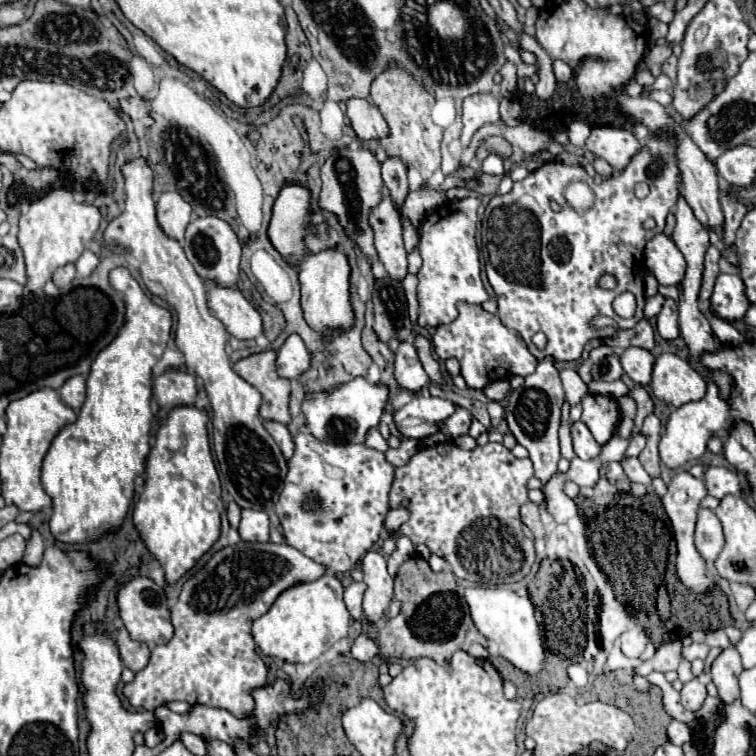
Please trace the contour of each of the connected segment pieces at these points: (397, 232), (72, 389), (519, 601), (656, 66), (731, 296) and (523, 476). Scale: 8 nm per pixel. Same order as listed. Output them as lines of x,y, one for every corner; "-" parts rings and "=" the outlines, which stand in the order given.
387,194
383,202
373,210
371,226
375,230
375,248
379,260
383,262
389,276
401,282
407,276
407,252
403,248
399,214
=
73,376
69,378
63,388
59,388
59,396
61,400
73,408
75,412
79,412
79,408
83,406
85,402
85,378
83,376
=
499,586
499,588
465,588
463,596
469,604
471,610
471,620
475,622
475,628
493,644
497,644
499,654
509,660
515,668
527,672
527,674
537,674
543,666
543,638
541,638
541,628
533,616
533,604
525,596
515,594
513,590
=
657,44
657,46
651,46
647,48
645,52
645,66
647,70
657,78
661,74
661,66
667,62
667,58
671,56
671,44
=
719,274
711,294
711,308
727,322
735,322
745,316
749,300
739,274
=
453,442
423,446
405,466
395,468
389,506
399,508
407,498
409,520
391,538
407,536
415,546
425,544
449,562
457,578
491,586
519,582
535,562
533,540
523,534
519,518
531,476
531,460
515,458
503,444
489,442
473,450
461,450

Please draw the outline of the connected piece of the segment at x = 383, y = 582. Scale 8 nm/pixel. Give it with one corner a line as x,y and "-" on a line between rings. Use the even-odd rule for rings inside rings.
369,550
361,560
363,582
367,584
363,598
363,612
369,622
377,624
393,600
393,578
387,572
387,558
375,550

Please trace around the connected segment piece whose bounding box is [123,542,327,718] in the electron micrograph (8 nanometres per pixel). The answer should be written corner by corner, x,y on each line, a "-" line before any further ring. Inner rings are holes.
239,542
235,546
227,546
211,556
211,560
191,576
179,594
175,608
171,610
171,624
177,628
177,634
163,644
151,650
151,658
147,668
135,674
135,680
125,684
123,692
127,700
135,708
155,710
161,704
183,700
189,704
205,704
215,708
225,708
237,718
247,718
255,710
255,700
251,692
255,688
263,688
269,684
267,668
259,654
255,652
255,642
251,638
251,624
255,618
263,616
271,604
277,600
281,592
293,588
295,584
305,584
317,580
327,572
325,564
313,562
311,558
303,556
297,548
289,544
273,544
273,542

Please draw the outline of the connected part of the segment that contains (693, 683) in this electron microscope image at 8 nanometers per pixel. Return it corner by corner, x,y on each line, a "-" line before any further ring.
693,678
689,682
683,684
683,690
681,690
681,704
687,708
687,710
699,710
703,700
707,698
707,690
705,690
705,684
699,680
699,678

